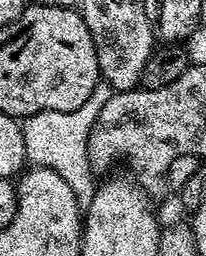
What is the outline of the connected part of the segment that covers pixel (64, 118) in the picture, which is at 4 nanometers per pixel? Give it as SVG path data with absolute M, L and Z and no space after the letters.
M100 80L96 88L92 88L92 96L88 96L88 100L80 104L80 108L72 112L36 112L20 122L27 163L31 167L43 166L59 174L68 184L68 188L72 188L72 196L76 198L76 204L80 208L92 204L96 175L88 160L88 140L111 93L110 85Z

